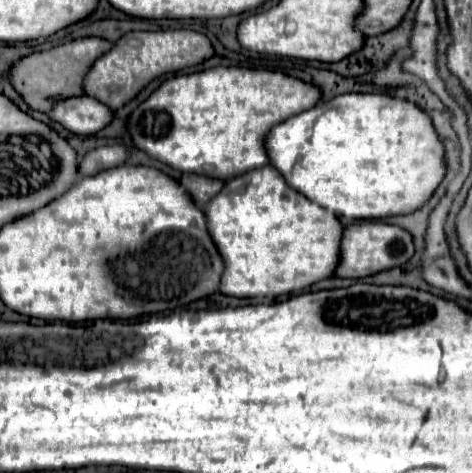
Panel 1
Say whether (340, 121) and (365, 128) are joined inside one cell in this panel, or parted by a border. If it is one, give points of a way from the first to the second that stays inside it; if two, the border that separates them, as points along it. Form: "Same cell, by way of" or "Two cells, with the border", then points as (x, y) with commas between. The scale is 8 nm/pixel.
Same cell, by way of (352, 141)

